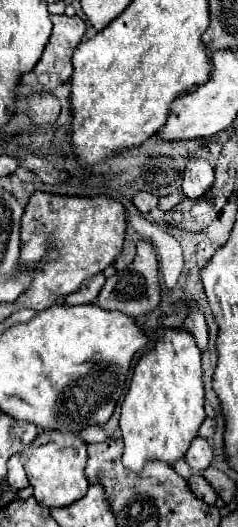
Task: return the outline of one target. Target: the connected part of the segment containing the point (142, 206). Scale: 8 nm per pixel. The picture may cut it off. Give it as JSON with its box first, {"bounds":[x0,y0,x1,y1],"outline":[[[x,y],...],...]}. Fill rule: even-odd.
{"bounds":[133,192,157,214],"outline":[[[137,192],[133,196],[133,204],[141,214],[149,214],[155,206],[157,206],[157,196],[149,194],[149,192]]]}

